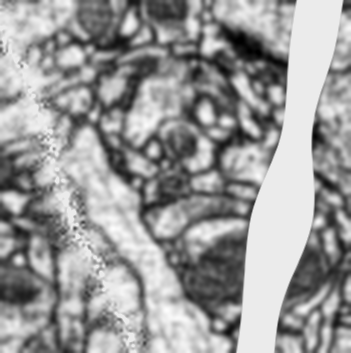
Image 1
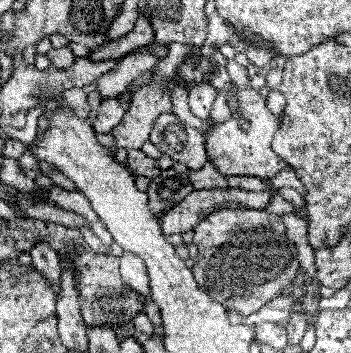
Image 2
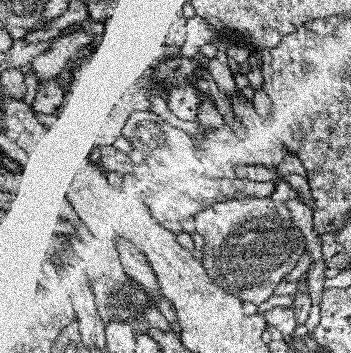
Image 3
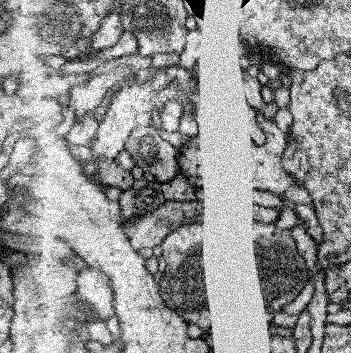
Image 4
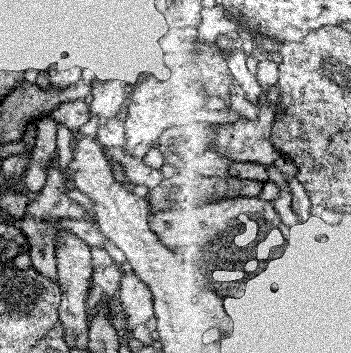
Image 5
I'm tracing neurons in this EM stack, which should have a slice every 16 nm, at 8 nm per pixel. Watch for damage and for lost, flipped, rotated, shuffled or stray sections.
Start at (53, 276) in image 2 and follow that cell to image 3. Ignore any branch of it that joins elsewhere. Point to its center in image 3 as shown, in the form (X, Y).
(45, 274)

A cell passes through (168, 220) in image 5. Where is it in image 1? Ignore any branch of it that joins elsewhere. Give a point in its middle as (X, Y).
(166, 221)

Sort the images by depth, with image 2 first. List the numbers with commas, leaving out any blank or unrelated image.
2, 3, 4, 1, 5

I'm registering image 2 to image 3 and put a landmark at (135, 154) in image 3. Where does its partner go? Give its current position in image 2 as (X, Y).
(164, 159)

